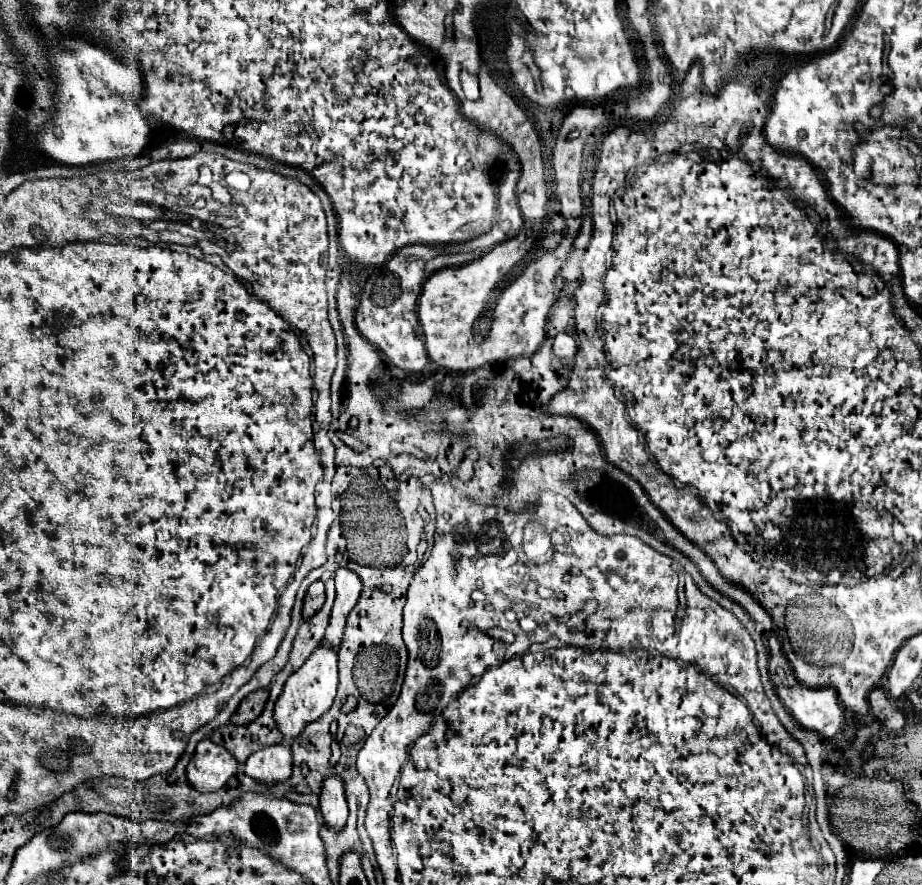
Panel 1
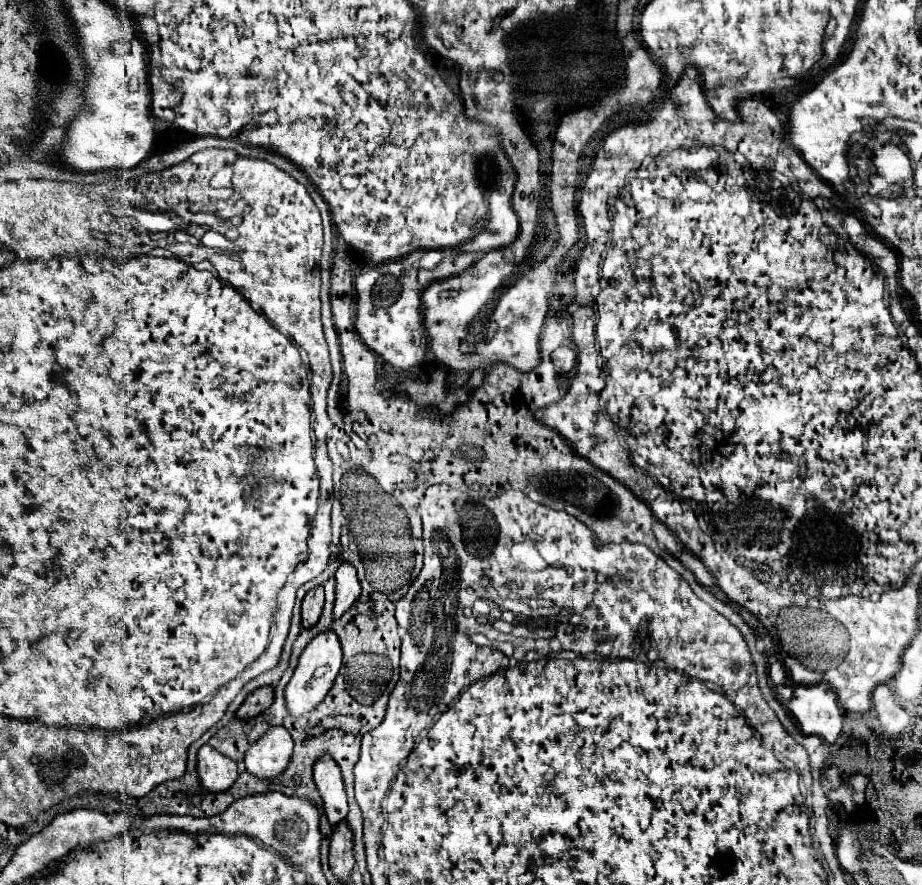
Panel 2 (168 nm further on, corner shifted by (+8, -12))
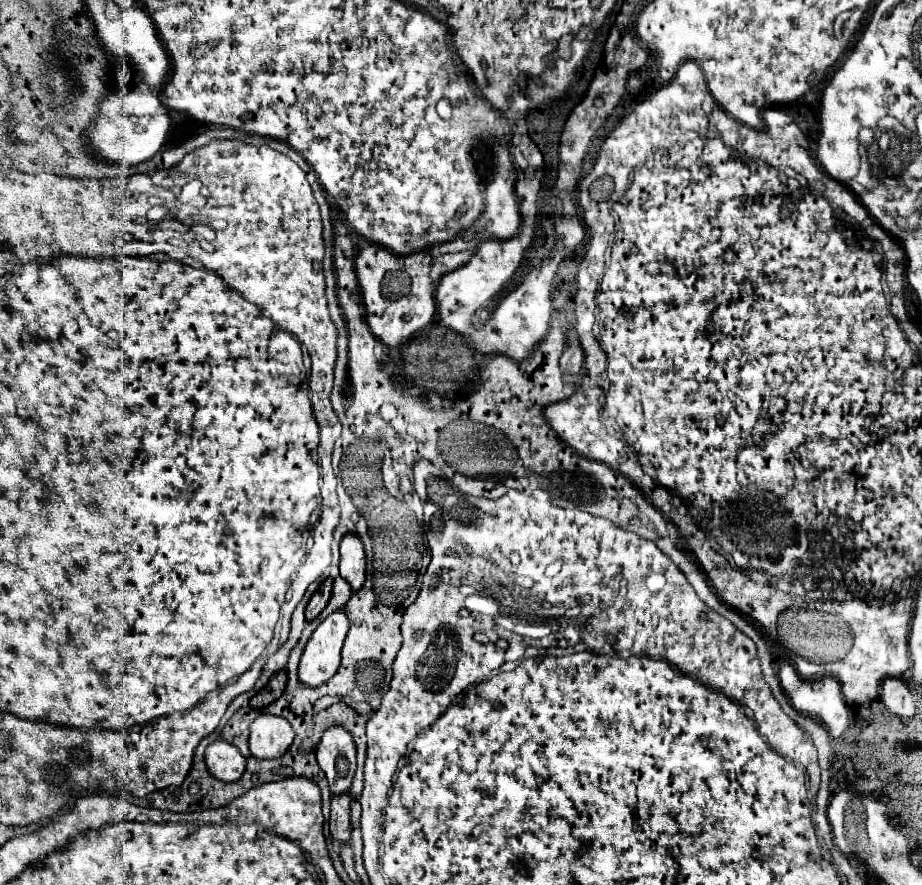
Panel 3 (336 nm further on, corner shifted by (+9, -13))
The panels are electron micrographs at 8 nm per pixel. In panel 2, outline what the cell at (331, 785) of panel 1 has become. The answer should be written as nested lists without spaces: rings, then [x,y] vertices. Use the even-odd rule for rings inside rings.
[[[323,754],[315,762],[315,784],[323,798],[323,810],[329,822],[335,826],[337,822],[345,820],[347,808],[347,792],[341,776],[339,764],[333,760],[331,754]]]

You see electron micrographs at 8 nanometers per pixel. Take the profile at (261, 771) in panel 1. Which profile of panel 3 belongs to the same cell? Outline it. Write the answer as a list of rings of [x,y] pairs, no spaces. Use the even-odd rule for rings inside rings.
[[[258,715],[250,729],[250,755],[256,759],[278,759],[288,751],[294,729],[284,717]]]

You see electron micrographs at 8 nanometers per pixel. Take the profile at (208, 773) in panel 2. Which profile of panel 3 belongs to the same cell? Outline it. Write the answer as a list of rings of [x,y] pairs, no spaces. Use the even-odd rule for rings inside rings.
[[[220,737],[212,745],[208,745],[204,761],[210,775],[224,783],[238,781],[246,767],[246,757],[240,751],[236,751],[234,745],[226,743]]]

